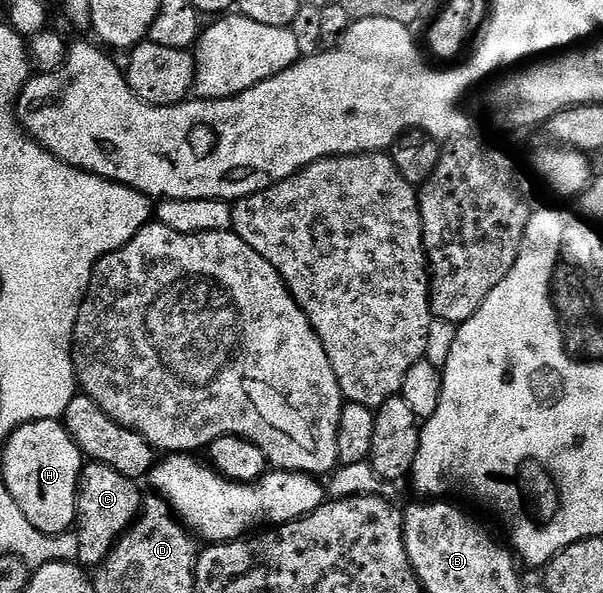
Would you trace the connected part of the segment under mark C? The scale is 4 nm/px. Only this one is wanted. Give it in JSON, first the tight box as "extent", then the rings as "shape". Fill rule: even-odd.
{"extent":[76,461,144,569],"shape":[[[90,461],[83,466],[78,482],[76,534],[78,559],[87,568],[94,569],[101,565],[109,557],[110,550],[120,536],[138,518],[144,502],[144,494],[138,487],[141,486],[135,480],[124,477],[124,473],[116,473],[116,469],[103,463]]]}

